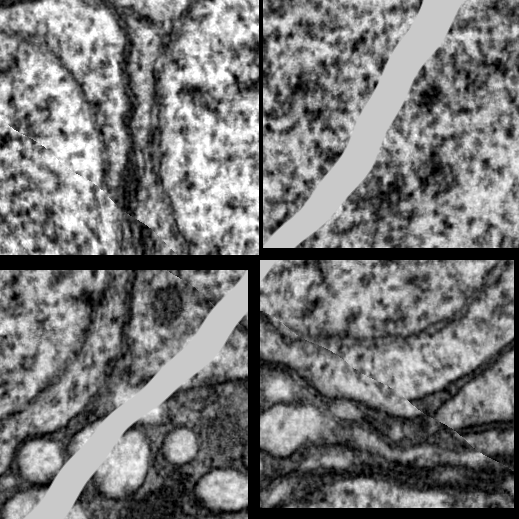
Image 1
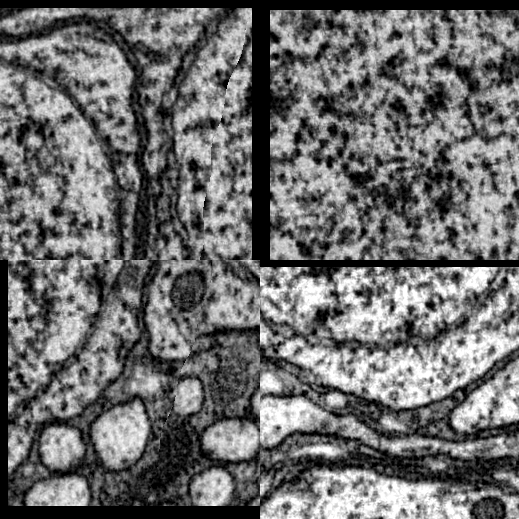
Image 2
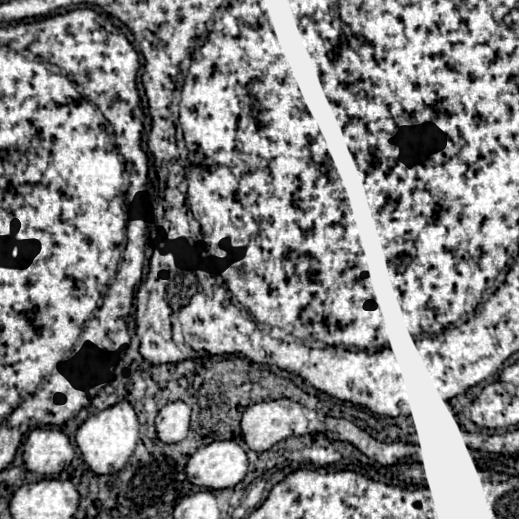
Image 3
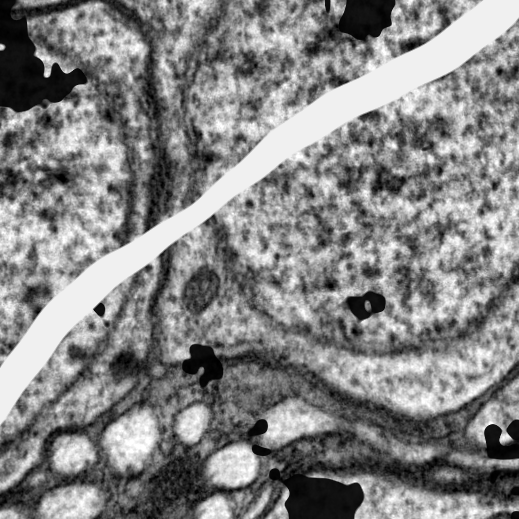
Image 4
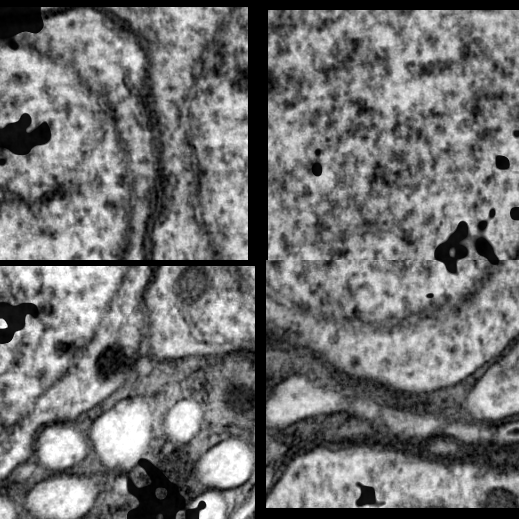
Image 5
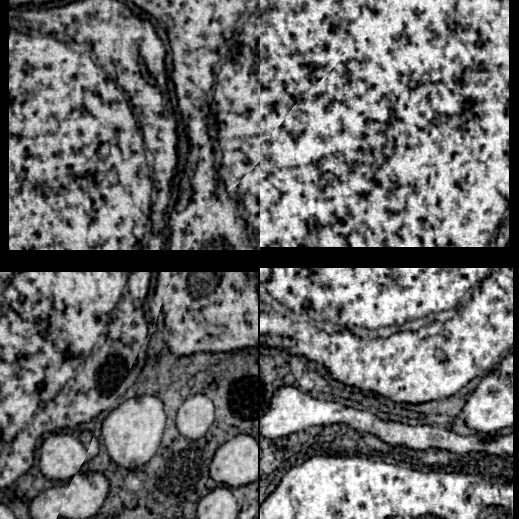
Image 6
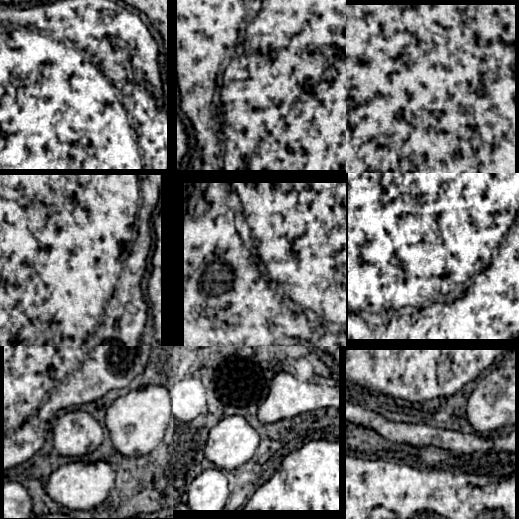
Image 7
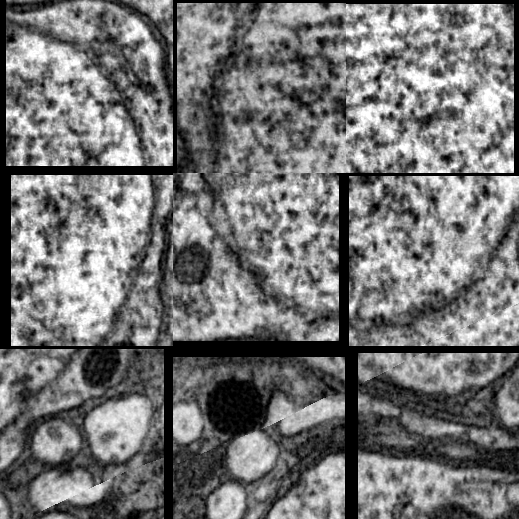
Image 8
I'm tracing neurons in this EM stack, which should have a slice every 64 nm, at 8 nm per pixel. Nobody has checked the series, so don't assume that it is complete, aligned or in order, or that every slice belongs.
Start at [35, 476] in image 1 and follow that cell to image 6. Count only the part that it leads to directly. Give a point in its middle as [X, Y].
[63, 457]

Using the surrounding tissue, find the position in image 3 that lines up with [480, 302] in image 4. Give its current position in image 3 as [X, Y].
[474, 287]

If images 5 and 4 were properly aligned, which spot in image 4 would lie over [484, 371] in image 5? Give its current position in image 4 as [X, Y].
[489, 396]

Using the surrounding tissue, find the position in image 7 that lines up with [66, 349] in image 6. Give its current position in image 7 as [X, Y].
[60, 333]

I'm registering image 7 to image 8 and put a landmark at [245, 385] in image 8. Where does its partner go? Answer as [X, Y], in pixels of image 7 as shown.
[249, 359]

